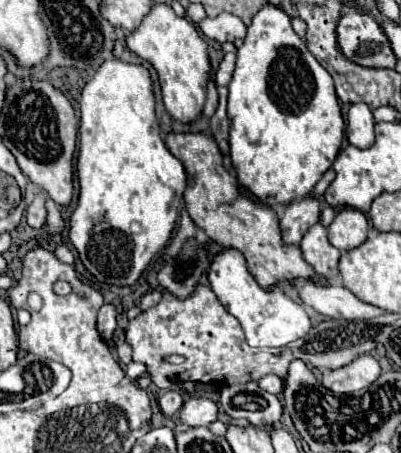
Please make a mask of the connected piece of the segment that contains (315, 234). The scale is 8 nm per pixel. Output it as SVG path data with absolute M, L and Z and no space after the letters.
M320 222L314 224L302 238L300 250L304 260L326 280L334 282L338 278L338 260L340 252L330 244L328 230Z

